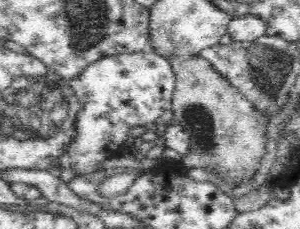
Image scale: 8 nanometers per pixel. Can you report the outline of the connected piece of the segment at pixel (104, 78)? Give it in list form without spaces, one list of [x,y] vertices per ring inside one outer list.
[[[149,46],[140,52],[104,57],[99,61],[94,61],[78,77],[72,78],[70,81],[73,90],[77,92],[79,101],[84,103],[84,108],[76,123],[78,133],[76,142],[72,143],[70,154],[62,157],[59,168],[76,167],[80,171],[91,167],[97,161],[119,157],[130,128],[138,125],[144,126],[159,119],[167,109],[170,109],[176,89],[176,76],[172,62],[153,54],[149,50]]]

